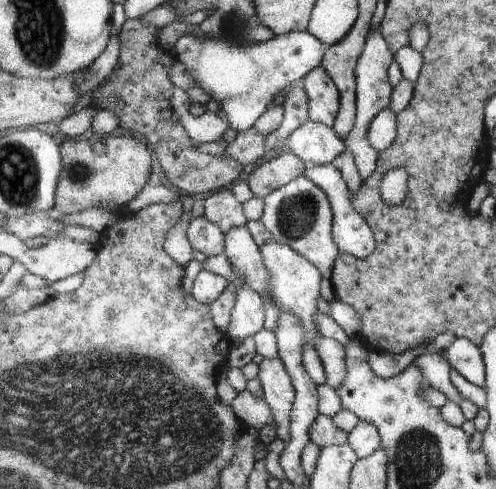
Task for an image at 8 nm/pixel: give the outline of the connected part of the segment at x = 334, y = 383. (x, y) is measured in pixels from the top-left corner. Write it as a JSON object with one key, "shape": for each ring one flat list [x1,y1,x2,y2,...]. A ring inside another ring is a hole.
{"shape":[[319,335,316,338,316,349,322,358,327,384,337,390,347,376,347,351,337,339]]}

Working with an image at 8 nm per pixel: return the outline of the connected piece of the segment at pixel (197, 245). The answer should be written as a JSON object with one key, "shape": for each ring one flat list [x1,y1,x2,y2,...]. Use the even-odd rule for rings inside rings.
{"shape":[[206,216,193,220,187,228,187,238,195,251,201,251,208,257,218,257,226,252,226,236,215,223,212,223]]}

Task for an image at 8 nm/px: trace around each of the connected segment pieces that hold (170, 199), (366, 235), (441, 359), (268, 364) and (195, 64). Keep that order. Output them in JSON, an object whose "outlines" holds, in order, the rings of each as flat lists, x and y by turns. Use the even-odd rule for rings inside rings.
{"outlines":[[[161,184,158,186,147,185,127,208,135,213,135,211,138,212,141,209,159,203,166,205,181,203,184,212,191,213,191,210,194,207,193,200,193,196,184,194,183,192,178,194,177,192,173,192,173,190,169,190,169,188,165,188,165,186]],[[306,162,306,174,323,192,330,198,334,210,334,241,341,255,351,255,360,259,366,259,376,252,376,236,372,228,367,224,364,216,361,216,354,207,352,190,341,171,333,164,317,166,312,162]],[[440,352,425,353,413,361,427,378,426,382,433,388,443,392,449,400,461,404,464,396,451,382,452,364]],[[264,359,260,362,264,399,271,405,275,415,278,438,289,444,291,442,291,413,296,399,296,388,283,359]],[[295,31,293,33,277,35,273,40,258,45,237,46,230,45,221,39,209,39,196,35,183,35,174,48,177,60,181,62,190,76,195,80,196,86,204,88,213,99,222,106,230,126,239,132,247,132,254,128,257,121,265,114,274,102,278,92,287,87,295,86,301,82,311,71,322,65,326,56,327,46,314,34,307,31]]]}

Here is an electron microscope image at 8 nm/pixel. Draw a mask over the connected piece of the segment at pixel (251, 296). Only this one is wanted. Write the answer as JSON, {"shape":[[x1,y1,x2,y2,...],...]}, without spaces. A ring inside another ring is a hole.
{"shape":[[249,285,238,289,232,321,227,334,233,339,254,337,266,328,266,306,262,296,257,294]]}

